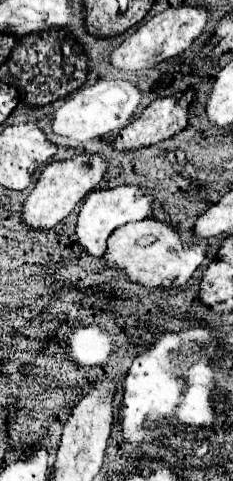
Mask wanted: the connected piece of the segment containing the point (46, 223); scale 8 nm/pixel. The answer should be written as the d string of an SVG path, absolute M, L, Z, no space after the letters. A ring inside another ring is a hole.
M77 154L63 162L51 162L43 170L35 188L31 190L29 198L23 204L23 220L33 228L41 228L41 230L53 228L57 222L69 216L73 208L87 198L89 192L93 192L99 186L107 170L109 170L109 164L99 154Z

